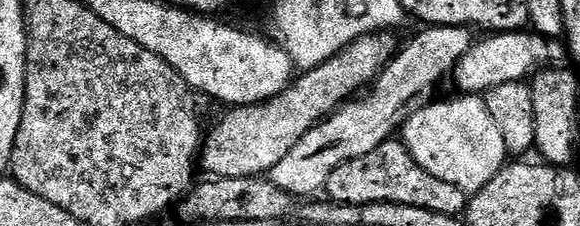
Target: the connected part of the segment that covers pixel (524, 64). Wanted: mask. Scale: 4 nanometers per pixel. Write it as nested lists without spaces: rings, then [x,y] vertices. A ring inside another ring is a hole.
[[[526,29],[494,33],[482,39],[475,42],[468,53],[464,53],[464,57],[458,60],[458,66],[452,72],[452,79],[458,82],[459,92],[485,93],[496,85],[521,83],[529,80],[539,69],[545,68],[549,59],[554,65],[561,64],[558,62],[561,61],[562,55],[564,59],[564,47],[561,42],[545,39],[542,35]]]

